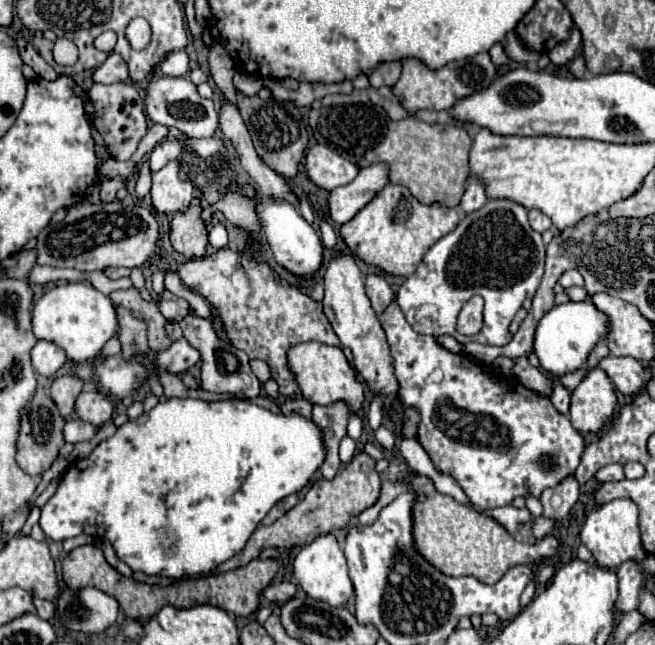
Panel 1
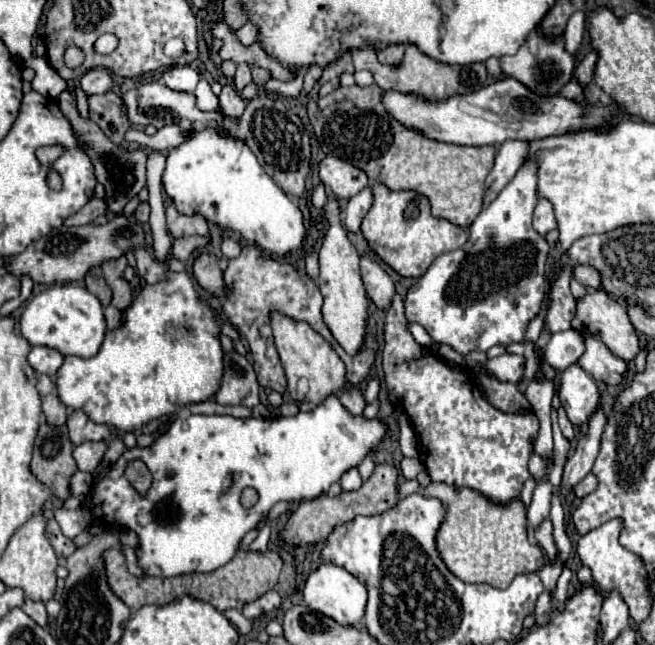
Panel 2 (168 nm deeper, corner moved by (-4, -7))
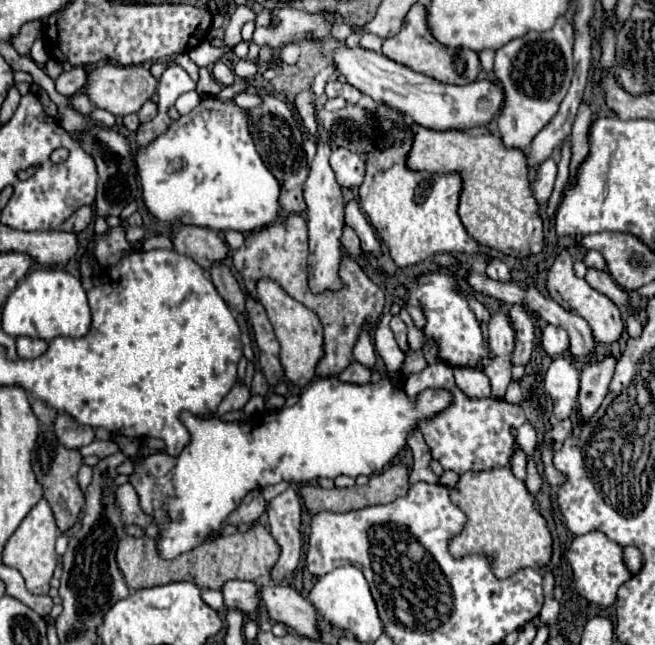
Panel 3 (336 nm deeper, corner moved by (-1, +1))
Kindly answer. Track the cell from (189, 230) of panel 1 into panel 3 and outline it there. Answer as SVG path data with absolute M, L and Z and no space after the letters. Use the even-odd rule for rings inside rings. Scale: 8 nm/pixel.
M215 262L211 266L211 280L221 294L221 298L239 314L245 312L245 292L231 274L231 270L223 262Z

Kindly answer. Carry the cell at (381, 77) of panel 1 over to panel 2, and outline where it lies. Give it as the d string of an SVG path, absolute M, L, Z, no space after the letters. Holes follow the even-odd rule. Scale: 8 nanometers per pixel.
M390 46L382 52L378 52L378 60L380 64L388 64L388 66L398 66L402 62L402 56L404 56L404 48L406 46Z

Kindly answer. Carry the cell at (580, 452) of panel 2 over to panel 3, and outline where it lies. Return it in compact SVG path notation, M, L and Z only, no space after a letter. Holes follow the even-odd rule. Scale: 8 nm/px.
M607 354L603 360L597 360L593 364L587 364L581 370L581 384L579 384L579 406L583 420L589 420L599 404L603 402L609 382L613 378L615 370L615 358Z

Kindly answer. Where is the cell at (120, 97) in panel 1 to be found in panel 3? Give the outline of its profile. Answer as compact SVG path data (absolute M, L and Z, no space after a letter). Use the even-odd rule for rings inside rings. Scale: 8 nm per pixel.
M79 94L71 96L71 106L73 106L79 114L83 114L83 116L89 116L89 112L95 108L95 106L91 104L91 100L87 100L87 96L79 96Z

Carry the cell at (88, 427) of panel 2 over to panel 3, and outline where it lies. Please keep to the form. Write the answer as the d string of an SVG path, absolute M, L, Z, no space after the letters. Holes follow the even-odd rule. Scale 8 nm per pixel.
M63 414L57 416L57 420L53 424L53 430L55 430L57 440L65 448L75 448L75 450L91 444L93 438L95 438L93 428L87 428L83 424L75 424L75 420L71 420L69 416L63 416Z

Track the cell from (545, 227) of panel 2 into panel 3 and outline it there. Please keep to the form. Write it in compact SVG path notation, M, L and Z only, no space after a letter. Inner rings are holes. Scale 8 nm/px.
M547 158L543 164L539 164L537 176L533 180L533 192L539 204L545 204L549 200L555 186L555 178L557 178L557 162L553 158Z

